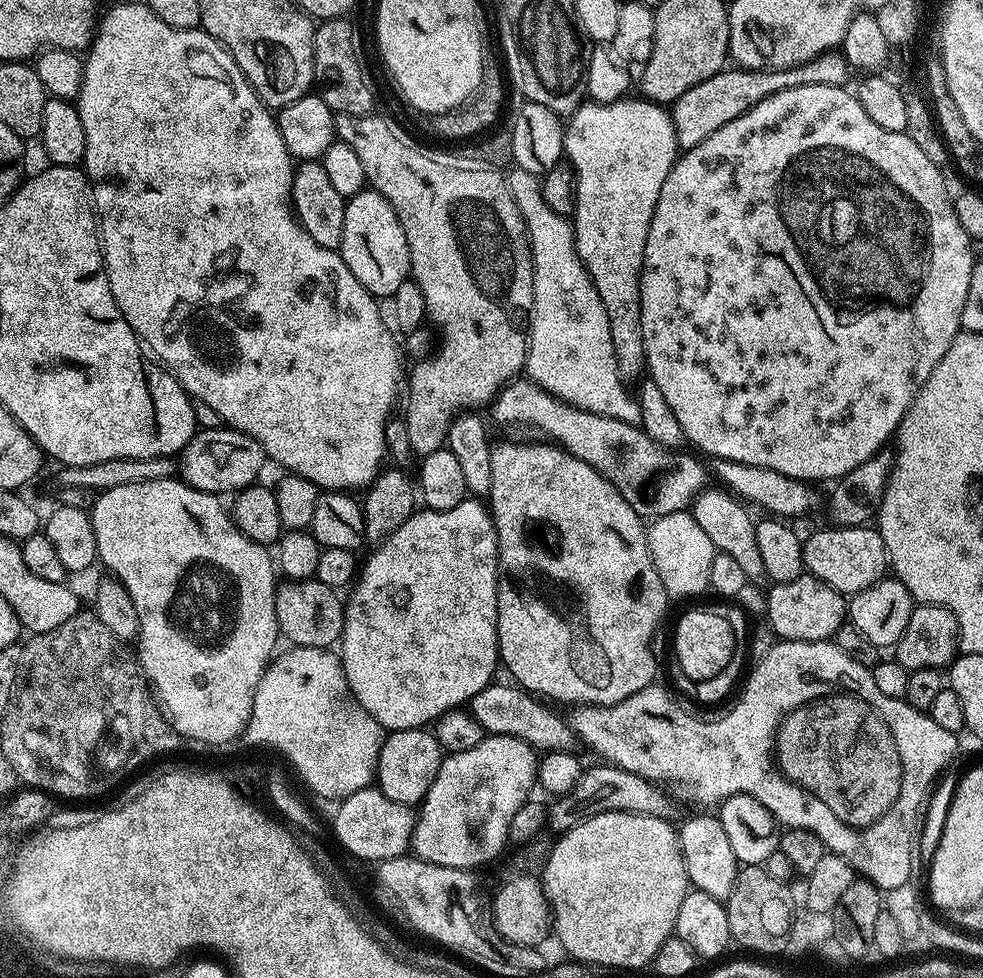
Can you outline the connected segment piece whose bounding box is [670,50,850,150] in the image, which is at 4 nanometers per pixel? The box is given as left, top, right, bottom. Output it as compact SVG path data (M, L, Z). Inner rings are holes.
M836 50L825 53L819 60L812 60L809 64L778 72L753 72L739 66L733 69L733 72L725 70L714 74L714 78L706 78L706 82L698 82L698 86L690 86L690 90L686 90L686 94L682 94L682 98L678 98L671 105L672 121L676 124L676 138L681 149L698 146L702 138L710 138L714 130L726 126L726 122L734 122L734 118L746 114L754 106L758 106L758 102L782 90L815 84L829 84L839 88L849 83L847 80L850 75L848 61Z

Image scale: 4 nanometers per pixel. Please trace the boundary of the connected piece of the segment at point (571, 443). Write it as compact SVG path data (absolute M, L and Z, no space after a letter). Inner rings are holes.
M513 378L501 387L500 391L496 393L494 399L491 401L490 409L492 408L492 420L500 428L529 428L532 432L537 432L537 437L543 438L545 441L551 442L561 448L565 448L570 454L574 454L574 458L578 458L582 462L586 462L586 466L594 466L594 470L598 470L598 474L602 474L607 480L610 481L614 487L622 494L622 498L626 498L626 502L630 502L630 506L634 506L634 510L641 518L655 518L657 516L665 516L666 514L674 514L675 512L685 511L691 505L694 497L705 487L704 472L706 476L706 468L699 464L694 457L691 456L691 451L684 452L685 450L673 450L664 448L658 442L654 442L654 438L650 438L645 434L644 429L637 426L635 423L627 424L624 420L619 420L616 414L611 416L603 416L602 414L594 414L587 412L581 408L575 408L560 400L556 396L552 396L547 389L543 388L541 384L536 384L531 378Z

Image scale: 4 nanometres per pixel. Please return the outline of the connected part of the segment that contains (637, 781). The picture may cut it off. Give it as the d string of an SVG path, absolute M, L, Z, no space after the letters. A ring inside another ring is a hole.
M601 763L600 768L585 767L580 773L578 782L574 786L574 790L570 790L555 797L546 808L546 828L555 834L563 834L569 828L579 824L586 816L597 816L603 812L633 812L634 814L646 814L647 816L663 816L667 817L668 813L668 800L669 797L665 791L655 784L649 783L648 780L636 774L630 774L630 770L622 770L616 768L612 764Z

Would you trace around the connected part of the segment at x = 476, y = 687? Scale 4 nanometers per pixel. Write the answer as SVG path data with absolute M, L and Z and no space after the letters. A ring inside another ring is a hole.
M466 498L462 502L458 502L458 506L454 506L454 510L442 510L441 512L434 512L431 510L417 510L412 513L410 518L406 518L406 522L402 522L402 526L398 526L398 530L392 536L389 536L383 544L375 549L376 554L367 562L366 568L361 569L358 581L351 589L352 597L347 597L344 606L344 634L338 644L338 655L344 662L344 681L347 684L347 691L350 693L357 705L363 708L381 724L388 732L401 732L402 730L410 730L411 728L424 728L431 725L433 722L440 719L440 717L447 714L447 712L459 709L461 706L467 705L469 700L474 698L474 694L478 694L487 684L493 683L492 676L498 672L498 665L500 664L500 647L498 646L498 586L502 579L502 569L500 566L500 539L496 533L496 526L492 521L491 511L487 507L484 508L480 504L481 501L476 498Z

